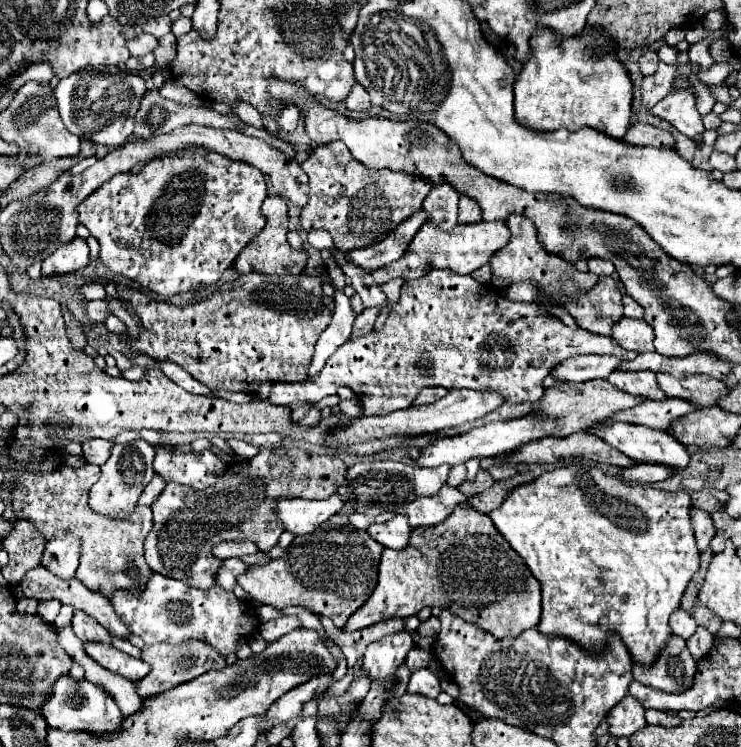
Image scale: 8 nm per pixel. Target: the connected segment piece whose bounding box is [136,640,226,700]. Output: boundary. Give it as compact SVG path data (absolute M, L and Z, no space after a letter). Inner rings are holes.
M188 640L186 644L180 644L178 648L174 648L170 644L152 644L152 646L146 646L142 650L142 660L152 666L150 674L136 684L136 690L138 690L138 694L144 700L152 698L152 696L158 696L160 692L166 692L166 690L170 690L170 688L174 688L178 684L184 684L184 682L190 682L190 680L198 678L200 676L200 668L208 660L212 660L212 668L214 670L220 670L220 668L226 666L224 656L218 656L218 652L214 652L214 648L210 648L210 644L202 644L200 640Z

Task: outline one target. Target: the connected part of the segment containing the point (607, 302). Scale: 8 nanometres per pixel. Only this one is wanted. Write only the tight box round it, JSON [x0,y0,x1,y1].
[566,278,624,336]

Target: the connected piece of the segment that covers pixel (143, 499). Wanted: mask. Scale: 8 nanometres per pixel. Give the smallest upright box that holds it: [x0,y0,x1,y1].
[138,474,166,506]

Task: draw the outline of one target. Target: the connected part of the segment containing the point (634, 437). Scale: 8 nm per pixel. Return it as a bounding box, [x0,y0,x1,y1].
[592,422,690,472]

